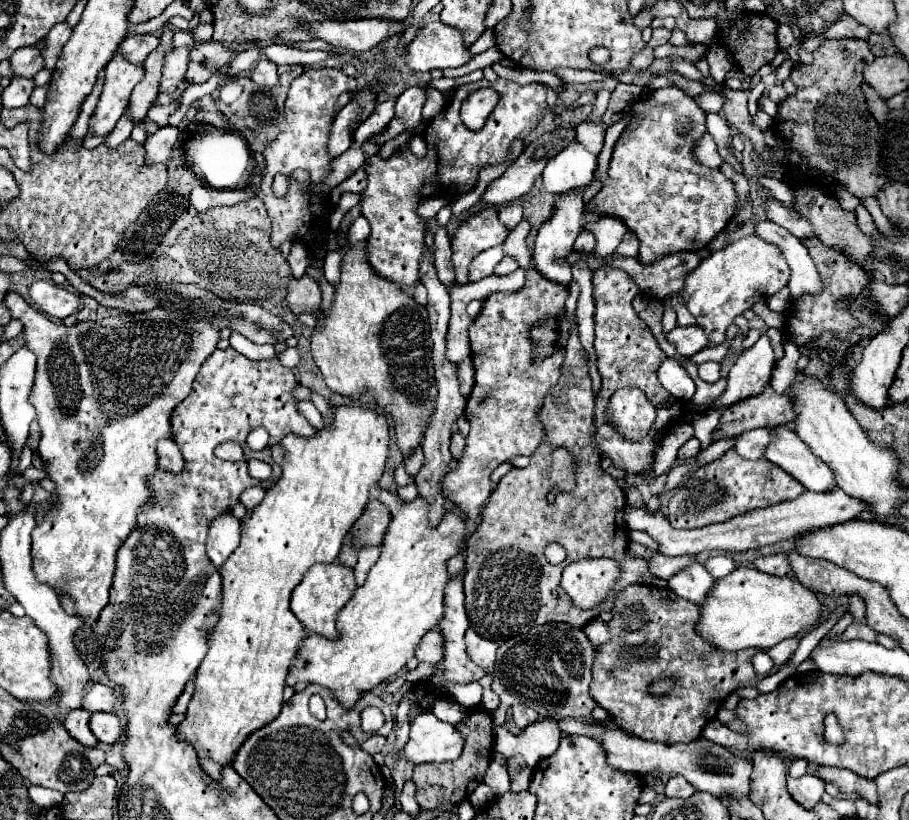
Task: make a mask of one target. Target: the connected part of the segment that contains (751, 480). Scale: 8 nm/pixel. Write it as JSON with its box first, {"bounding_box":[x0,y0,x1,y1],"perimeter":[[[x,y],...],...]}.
{"bounding_box":[669,450,805,530],"perimeter":[[[727,450],[719,460],[695,470],[671,496],[669,500],[669,524],[677,530],[703,528],[751,512],[755,508],[765,508],[779,504],[783,500],[795,500],[805,488],[797,484],[787,472],[771,464],[767,458],[745,460]]]}

